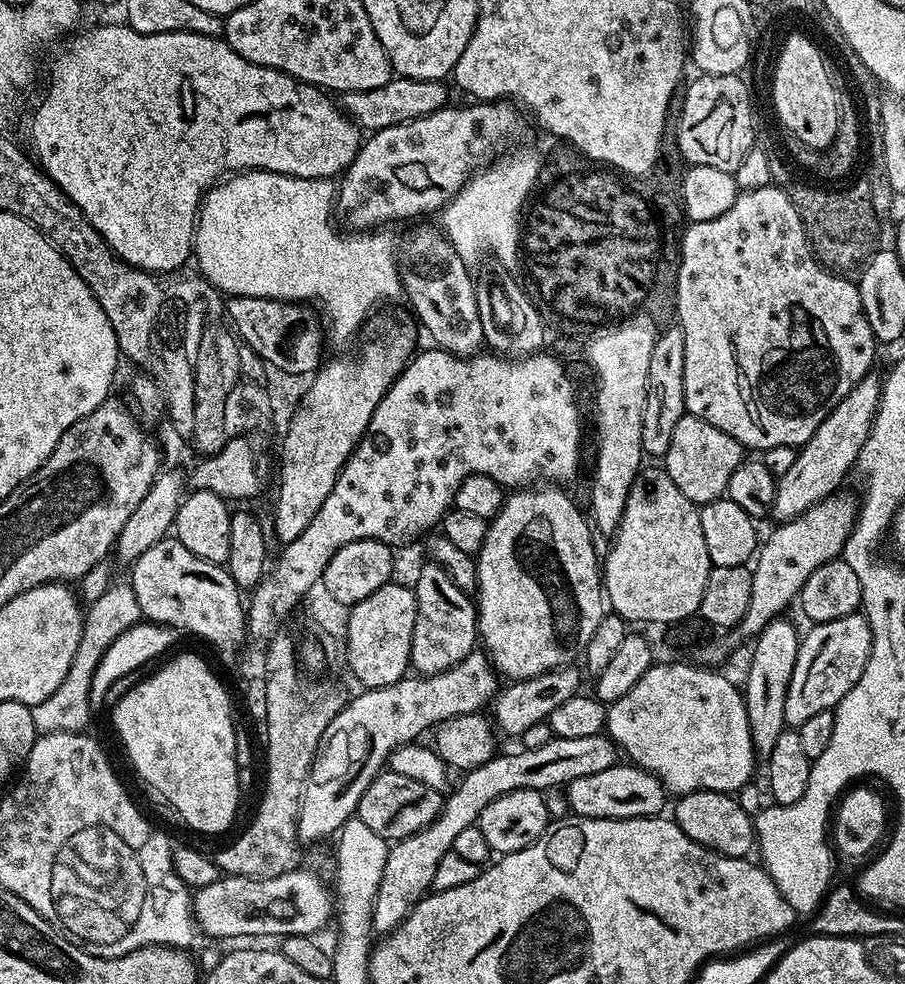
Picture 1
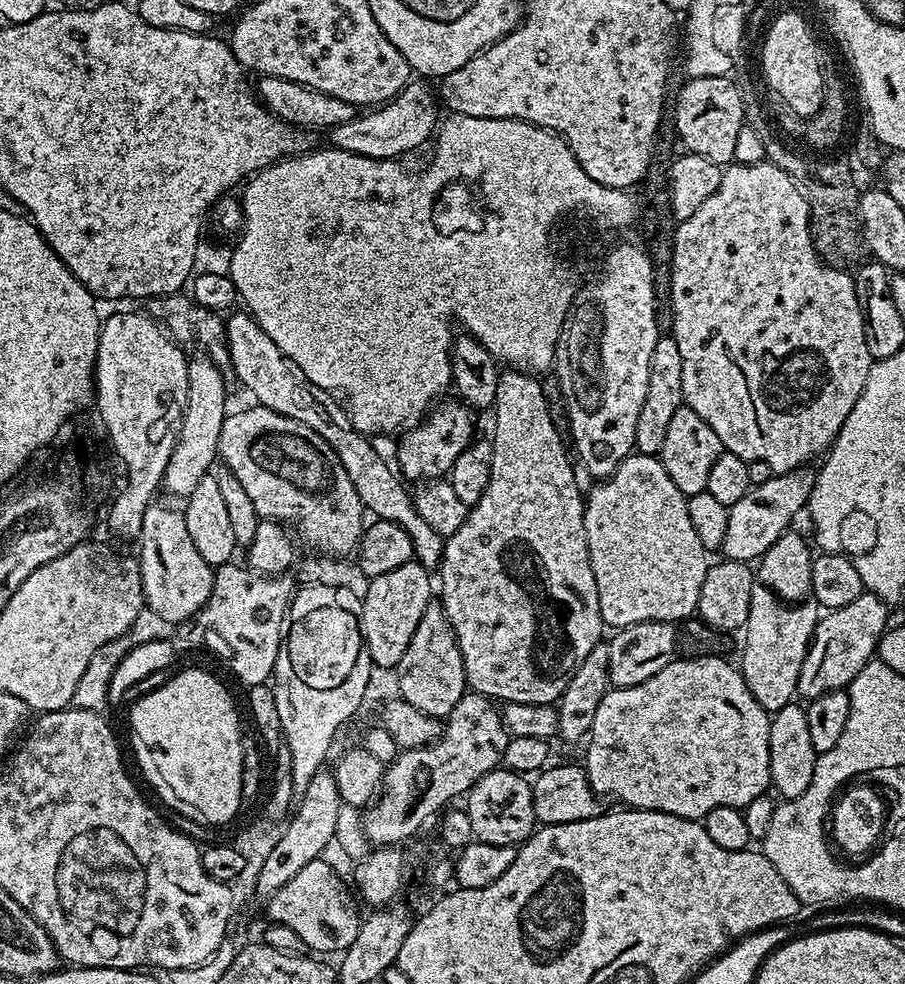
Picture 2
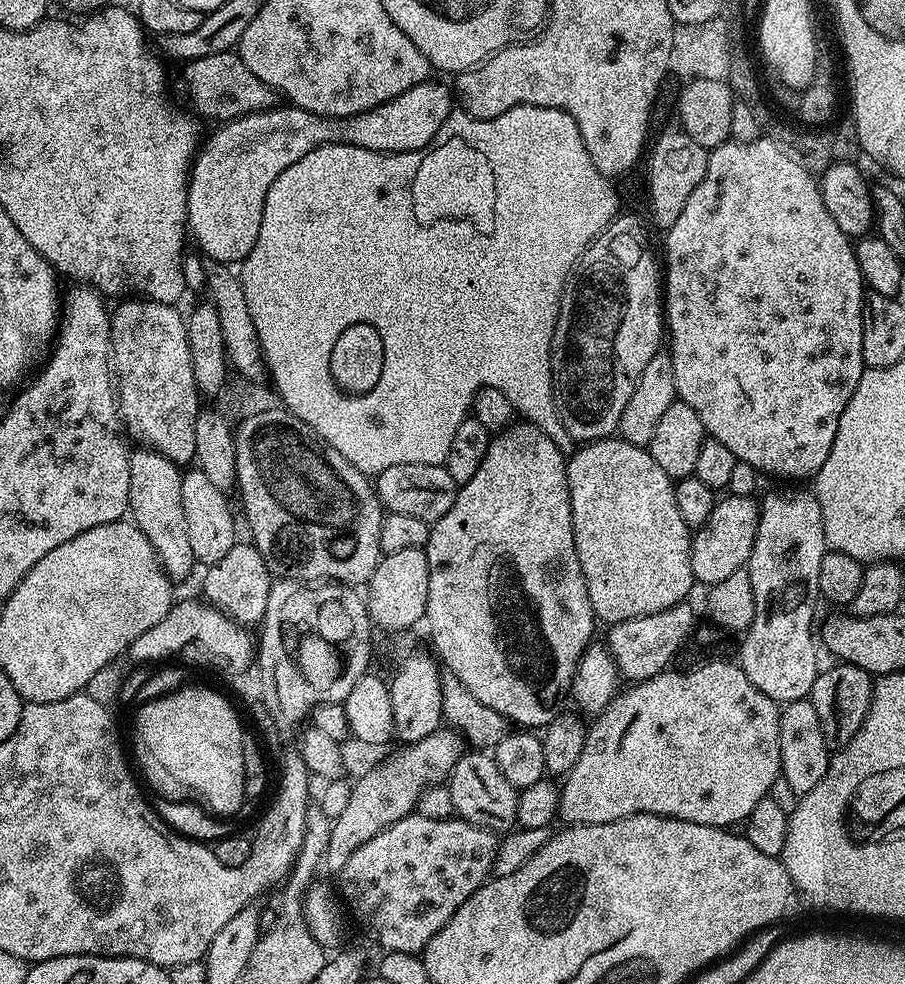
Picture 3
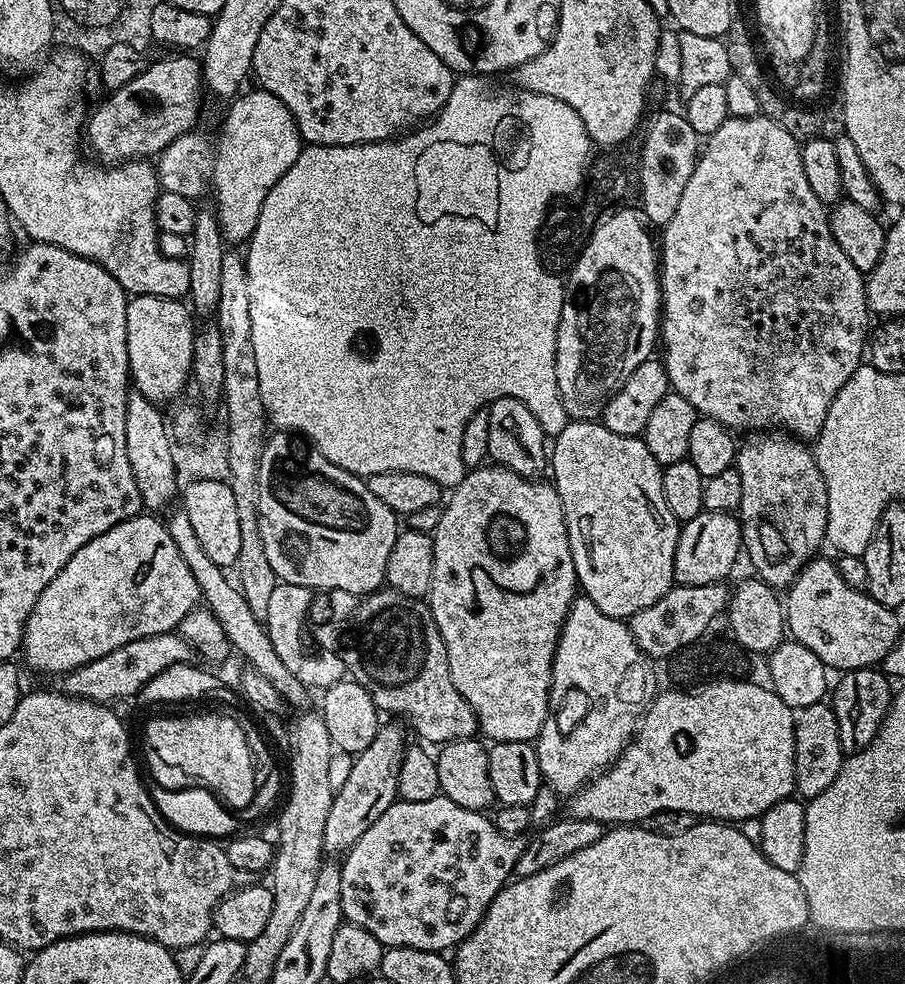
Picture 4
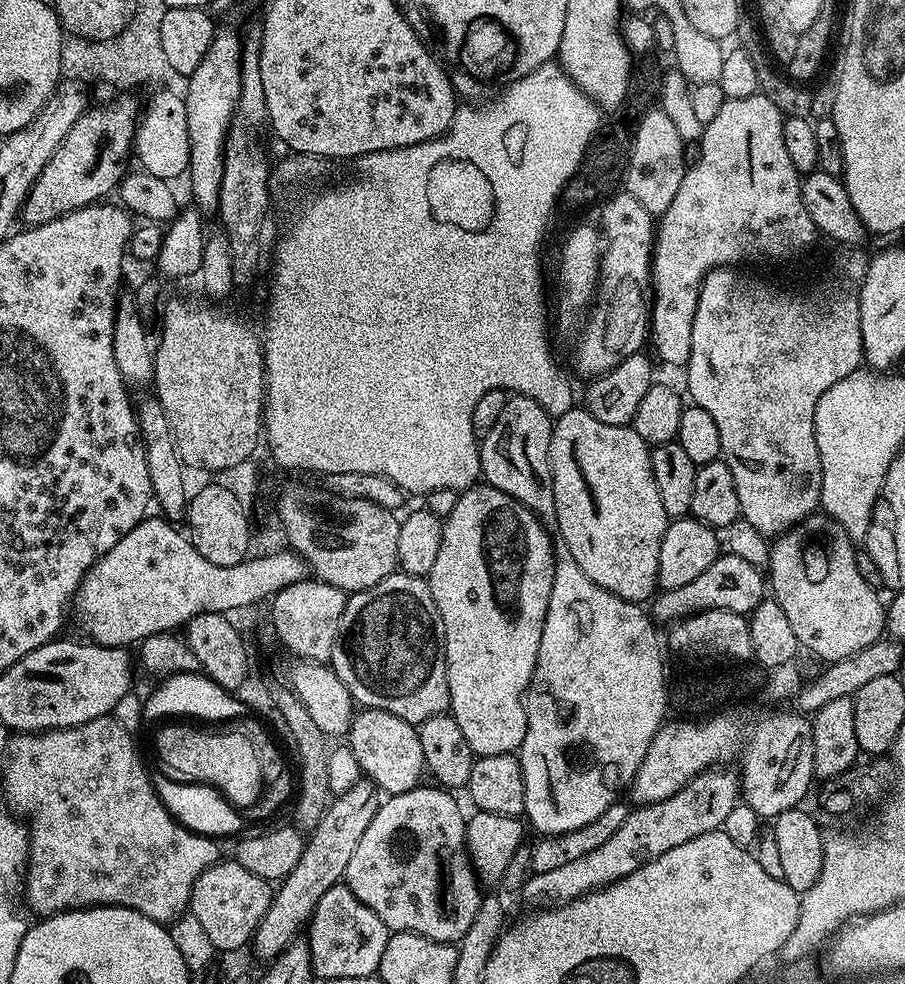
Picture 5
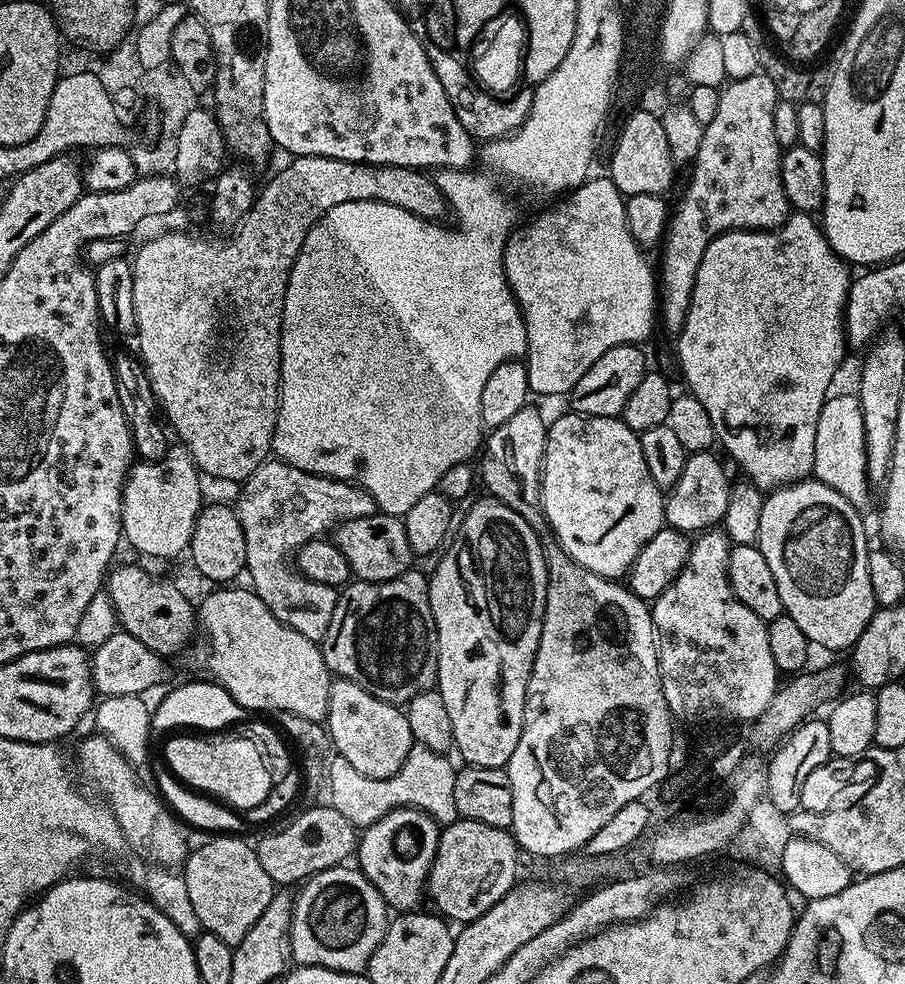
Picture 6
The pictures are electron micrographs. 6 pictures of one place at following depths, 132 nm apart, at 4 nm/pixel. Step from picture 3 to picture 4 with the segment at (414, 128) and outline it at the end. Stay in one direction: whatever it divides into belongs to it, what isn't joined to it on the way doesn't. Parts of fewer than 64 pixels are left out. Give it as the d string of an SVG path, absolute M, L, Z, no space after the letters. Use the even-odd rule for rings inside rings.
M256 86L253 92L245 91L237 95L231 101L228 113L224 116L224 121L220 124L220 129L216 132L216 140L212 136L203 136L200 130L193 130L174 138L170 146L161 152L155 161L154 167L156 177L160 179L161 189L170 194L182 194L186 199L195 201L196 196L203 194L207 188L212 188L212 196L216 199L214 211L220 223L220 232L225 241L243 245L251 240L258 214L262 214L262 202L266 202L266 194L298 162L298 154L302 147L300 131L286 106L274 98L266 89Z

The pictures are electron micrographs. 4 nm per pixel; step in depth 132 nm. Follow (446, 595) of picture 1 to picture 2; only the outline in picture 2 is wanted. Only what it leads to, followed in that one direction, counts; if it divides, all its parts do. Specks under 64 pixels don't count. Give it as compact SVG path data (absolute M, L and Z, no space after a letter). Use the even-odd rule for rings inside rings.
M433 602L426 606L422 622L418 622L418 630L414 630L414 638L410 638L410 646L406 646L406 654L402 654L394 675L400 687L399 699L410 702L410 706L422 714L446 718L450 710L458 706L464 697L468 679L464 673L462 650L458 650L456 635L446 618L443 604Z

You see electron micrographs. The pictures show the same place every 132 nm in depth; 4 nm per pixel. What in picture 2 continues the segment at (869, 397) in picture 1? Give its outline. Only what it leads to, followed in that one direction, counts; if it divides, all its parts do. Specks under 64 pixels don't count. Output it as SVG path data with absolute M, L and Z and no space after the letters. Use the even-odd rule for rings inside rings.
M811 467L795 468L792 472L774 474L770 482L762 482L749 487L738 502L734 502L728 510L726 522L726 538L723 555L730 560L755 561L764 555L766 550L784 532L793 527L792 519L799 512L805 511L812 487L816 485L816 472Z

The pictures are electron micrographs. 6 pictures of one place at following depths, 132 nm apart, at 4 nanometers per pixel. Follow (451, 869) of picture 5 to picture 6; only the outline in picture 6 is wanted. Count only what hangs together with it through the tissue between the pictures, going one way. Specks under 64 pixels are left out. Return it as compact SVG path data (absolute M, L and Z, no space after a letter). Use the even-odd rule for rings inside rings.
M400 807L378 818L372 825L365 827L358 836L358 847L354 853L358 867L363 876L382 894L384 903L397 913L410 912L421 907L420 899L426 896L428 871L434 862L442 828L426 812L417 808Z

